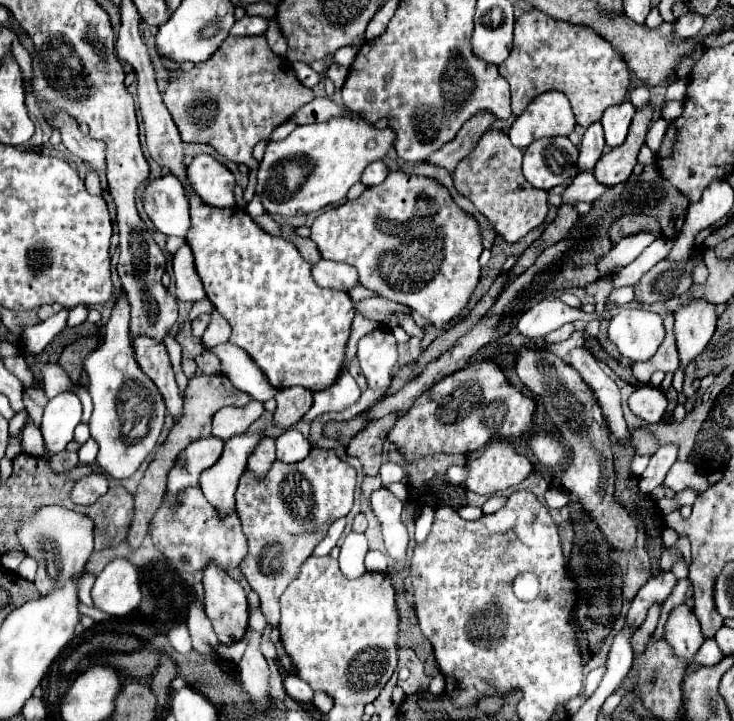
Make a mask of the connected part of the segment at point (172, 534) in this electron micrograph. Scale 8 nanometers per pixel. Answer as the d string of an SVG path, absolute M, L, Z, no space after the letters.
M187 487L177 493L177 503L161 501L157 513L149 523L149 535L153 545L169 559L169 563L187 573L203 571L207 563L215 563L223 571L239 567L247 555L247 539L241 531L241 519L237 511L221 515L201 493L201 487Z

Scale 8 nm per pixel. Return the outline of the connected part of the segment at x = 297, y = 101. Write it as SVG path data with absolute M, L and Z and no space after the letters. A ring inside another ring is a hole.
M265 35L227 37L219 51L189 73L169 77L163 93L181 139L207 143L227 161L255 167L251 151L259 141L269 141L275 127L289 121L303 105L313 101L313 91L299 83L291 63L275 55Z

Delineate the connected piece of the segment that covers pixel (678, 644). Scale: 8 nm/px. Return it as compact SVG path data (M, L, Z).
M679 605L669 613L669 621L665 625L665 641L673 647L677 657L683 657L687 663L691 663L691 659L703 645L701 625L693 609Z

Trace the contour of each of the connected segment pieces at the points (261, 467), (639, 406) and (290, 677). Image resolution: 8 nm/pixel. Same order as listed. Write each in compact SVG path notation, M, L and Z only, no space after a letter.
M263 439L261 445L255 449L255 453L249 457L249 471L255 473L255 477L263 479L269 471L269 467L275 461L275 439Z
M651 385L637 387L629 397L629 409L647 423L659 423L667 407L667 397Z
M287 673L287 675L285 675L283 687L285 687L287 695L289 695L291 699L299 701L299 703L311 701L311 697L313 697L313 689L311 689L303 679L299 679L295 673Z

